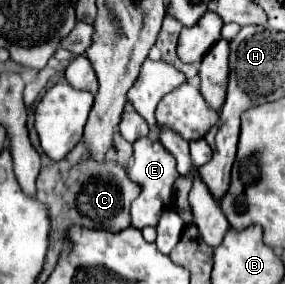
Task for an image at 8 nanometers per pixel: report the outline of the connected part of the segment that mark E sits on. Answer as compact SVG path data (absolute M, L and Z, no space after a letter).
M140 138L134 142L134 160L132 166L128 168L128 176L132 182L136 182L140 186L140 196L132 202L132 226L142 230L144 226L156 226L158 218L164 210L168 210L172 196L174 196L174 182L178 180L178 172L176 172L176 160L172 158L172 154L168 154L168 150L164 150L164 146L152 138Z

